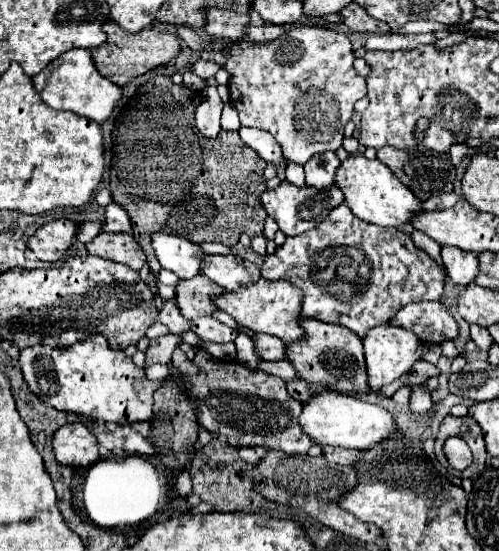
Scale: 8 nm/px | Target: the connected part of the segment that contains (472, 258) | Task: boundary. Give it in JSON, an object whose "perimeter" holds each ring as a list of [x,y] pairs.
{"perimeter":[[[443,245],[441,247],[441,259],[443,259],[445,273],[457,285],[473,283],[475,275],[479,273],[479,261],[477,261],[475,253],[467,253],[463,249],[455,249],[455,247]]]}

